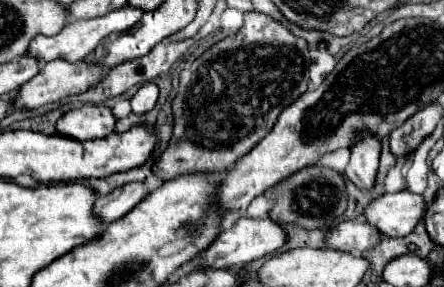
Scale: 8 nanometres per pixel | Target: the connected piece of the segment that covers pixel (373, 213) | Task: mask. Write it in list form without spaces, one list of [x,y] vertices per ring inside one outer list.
[[[399,191],[385,193],[373,199],[365,207],[363,217],[369,225],[379,227],[385,237],[403,237],[413,231],[423,213],[425,203],[421,195],[415,195],[411,191]]]

